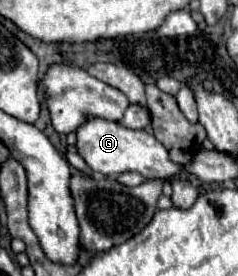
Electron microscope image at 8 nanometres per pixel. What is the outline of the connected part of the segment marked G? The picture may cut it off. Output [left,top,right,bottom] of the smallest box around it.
[76,117,204,193]

